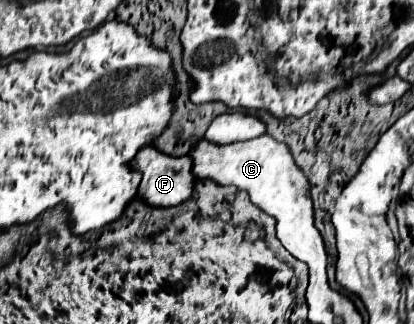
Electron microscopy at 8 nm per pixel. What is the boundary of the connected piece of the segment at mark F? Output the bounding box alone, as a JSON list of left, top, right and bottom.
[129,146,195,208]

